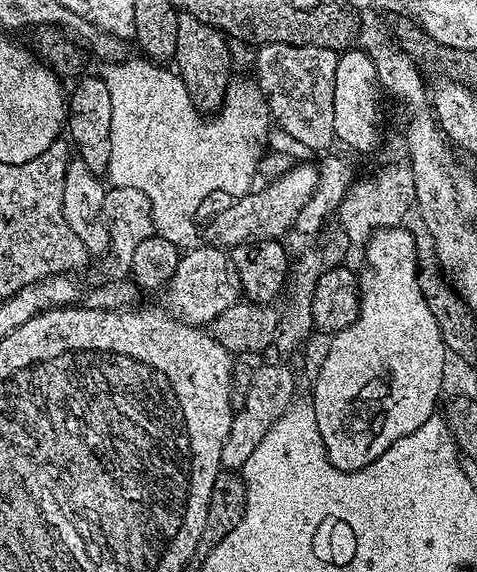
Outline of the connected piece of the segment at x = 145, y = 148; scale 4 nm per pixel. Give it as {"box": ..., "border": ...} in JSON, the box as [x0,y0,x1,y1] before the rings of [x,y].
{"box":[104,59,260,247],"border":[[[118,59],[104,72],[108,95],[112,97],[112,151],[108,155],[105,176],[110,177],[113,187],[136,187],[144,191],[152,205],[152,219],[155,234],[168,243],[179,247],[194,247],[199,244],[198,225],[194,222],[194,212],[202,201],[213,193],[227,193],[227,198],[243,197],[251,188],[250,173],[259,172],[260,151],[258,151],[258,117],[250,110],[250,101],[256,95],[253,88],[246,85],[227,84],[224,103],[217,108],[216,115],[203,115],[195,109],[182,78],[177,72],[170,73],[166,67],[157,64]]]}

